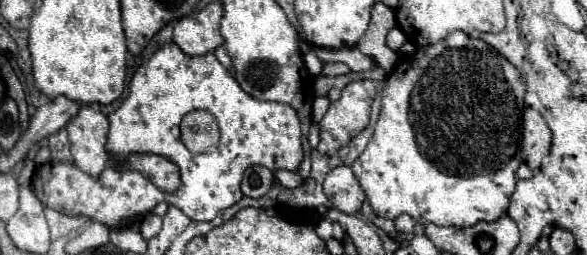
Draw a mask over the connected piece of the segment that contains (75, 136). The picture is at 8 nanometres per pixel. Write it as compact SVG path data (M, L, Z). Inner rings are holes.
M82 106L80 112L66 124L66 130L72 144L74 164L92 176L98 176L110 164L104 150L108 118L90 106Z

